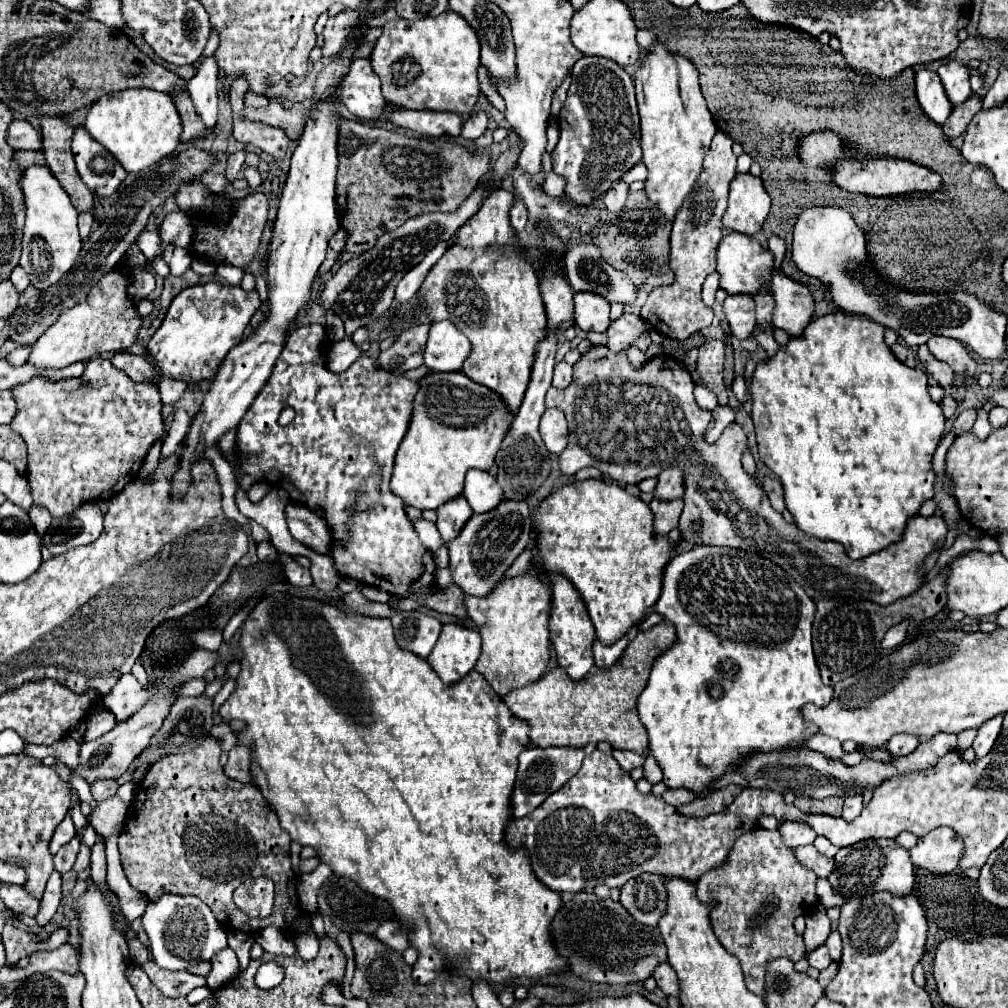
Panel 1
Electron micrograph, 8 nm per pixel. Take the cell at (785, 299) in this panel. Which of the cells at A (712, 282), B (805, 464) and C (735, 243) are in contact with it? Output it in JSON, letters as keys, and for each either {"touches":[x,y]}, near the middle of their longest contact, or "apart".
{"A":"apart","B":{"touches":[802,331]},"C":{"touches":[769,278]}}

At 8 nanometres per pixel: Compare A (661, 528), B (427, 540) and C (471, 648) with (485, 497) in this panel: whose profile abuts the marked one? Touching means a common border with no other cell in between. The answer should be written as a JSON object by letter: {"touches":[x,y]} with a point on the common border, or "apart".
{"A":"apart","B":"apart","C":"apart"}

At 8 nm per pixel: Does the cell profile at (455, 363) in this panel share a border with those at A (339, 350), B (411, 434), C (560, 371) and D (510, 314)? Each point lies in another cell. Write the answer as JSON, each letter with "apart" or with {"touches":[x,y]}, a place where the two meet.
{"A":"apart","B":{"touches":[448,371]},"C":"apart","D":{"touches":[461,333]}}

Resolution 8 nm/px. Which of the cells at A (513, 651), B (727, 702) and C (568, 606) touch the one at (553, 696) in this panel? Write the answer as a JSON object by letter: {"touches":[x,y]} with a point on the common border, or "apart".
{"A":{"touches":[525,685]},"B":{"touches":[647,680]},"C":{"touches":[569,675]}}

